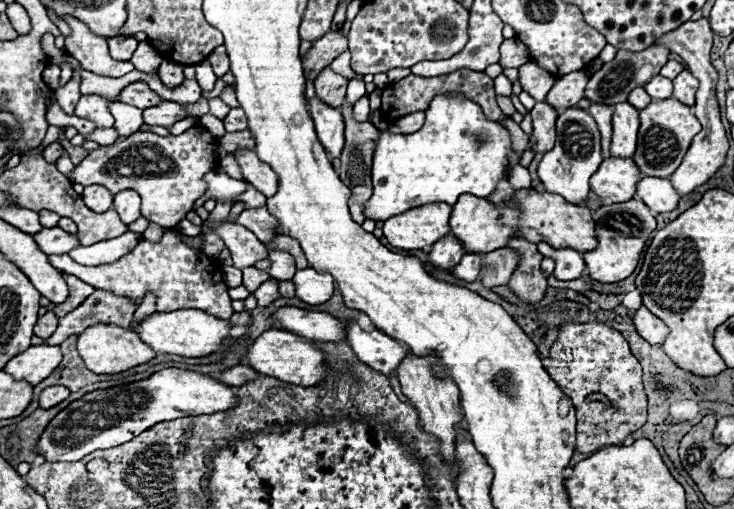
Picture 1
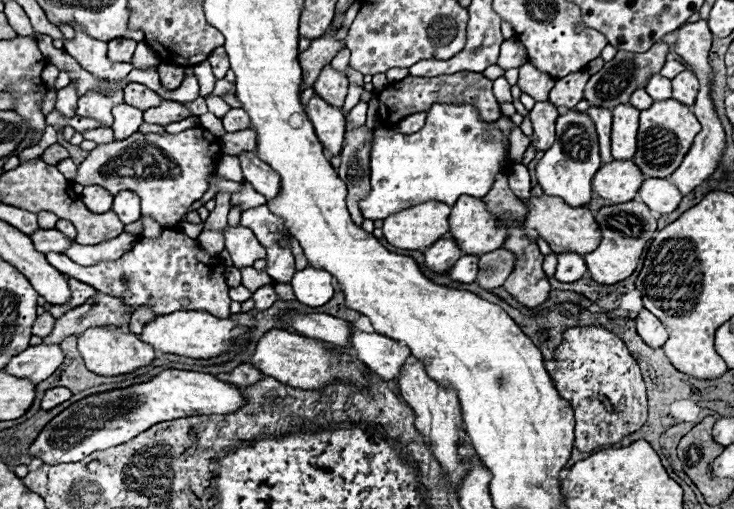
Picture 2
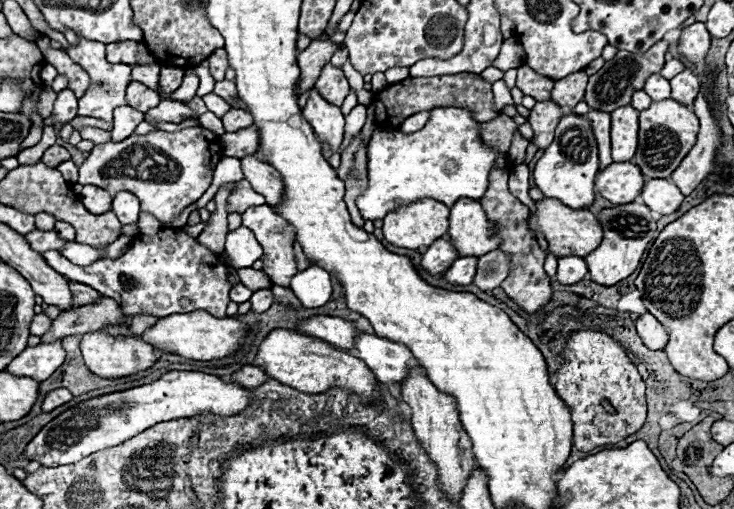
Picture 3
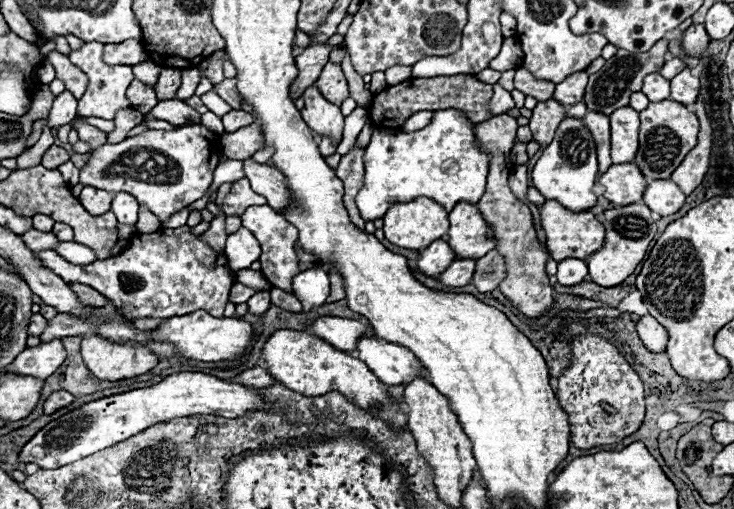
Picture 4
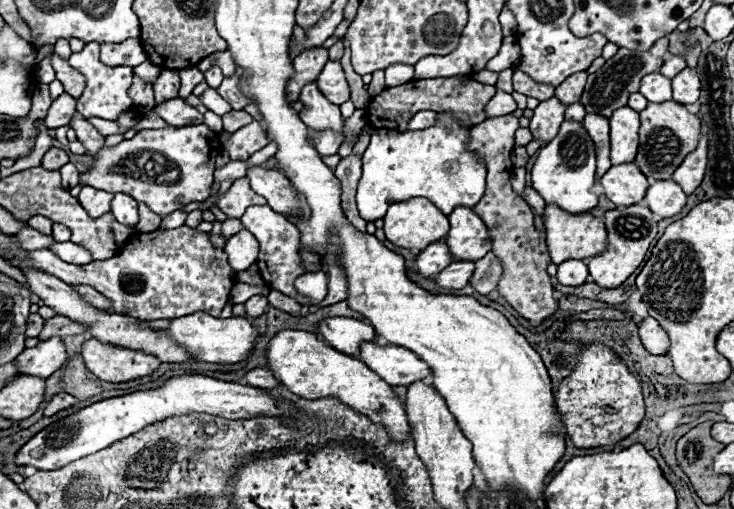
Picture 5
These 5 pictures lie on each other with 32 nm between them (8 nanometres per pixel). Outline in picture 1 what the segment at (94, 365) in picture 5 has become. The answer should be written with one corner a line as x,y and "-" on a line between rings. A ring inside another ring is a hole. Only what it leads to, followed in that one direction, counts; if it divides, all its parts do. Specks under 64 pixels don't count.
96,324
96,326
90,326
88,330
84,330
78,336
78,352
80,352
82,360
86,362
86,368
96,374
126,372
134,366
150,362
156,356
156,352
148,344
144,344
136,332
130,332
126,328
112,326
112,324

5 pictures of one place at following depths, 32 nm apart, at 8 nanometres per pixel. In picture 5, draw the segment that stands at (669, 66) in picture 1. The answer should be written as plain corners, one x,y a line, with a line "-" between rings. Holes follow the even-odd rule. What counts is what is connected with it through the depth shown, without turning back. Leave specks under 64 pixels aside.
668,56
668,60
662,64
662,68
660,68
660,74
664,74
664,76
668,76
668,78
674,78
680,70
684,70
686,68
686,60
684,60
684,56

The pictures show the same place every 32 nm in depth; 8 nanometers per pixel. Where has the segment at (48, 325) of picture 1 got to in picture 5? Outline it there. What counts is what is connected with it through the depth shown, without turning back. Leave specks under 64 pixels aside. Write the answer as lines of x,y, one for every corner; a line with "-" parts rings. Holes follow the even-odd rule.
30,314
28,322
26,322
26,336
36,338
40,334
40,330
42,330
42,324
44,324
44,318
40,318
38,314

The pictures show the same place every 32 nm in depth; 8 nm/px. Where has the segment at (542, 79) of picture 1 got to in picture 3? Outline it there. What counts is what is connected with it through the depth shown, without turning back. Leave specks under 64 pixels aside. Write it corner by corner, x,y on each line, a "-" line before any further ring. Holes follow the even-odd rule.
522,66
522,68
518,68
516,88
520,88
526,96
532,96
536,100
548,100
552,94
554,82
548,78
540,78
540,76
536,76
534,70
530,70
528,66

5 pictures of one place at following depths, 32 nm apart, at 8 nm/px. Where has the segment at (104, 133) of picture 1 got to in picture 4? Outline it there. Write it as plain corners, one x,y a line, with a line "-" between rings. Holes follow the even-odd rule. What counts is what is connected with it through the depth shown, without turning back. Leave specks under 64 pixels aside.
76,116
76,122
74,122
72,126
74,126
74,130
78,132
80,140
90,144
90,152
94,152
98,146
106,144
106,134
104,134
104,132
100,132
98,128
94,128
94,126
90,126
90,124
82,122
82,116

